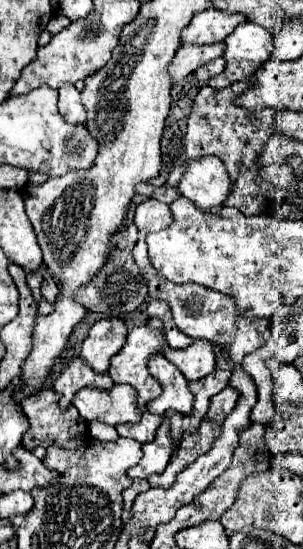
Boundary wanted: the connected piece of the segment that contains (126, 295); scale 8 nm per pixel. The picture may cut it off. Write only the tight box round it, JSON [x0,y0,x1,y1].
[75,224,147,316]

